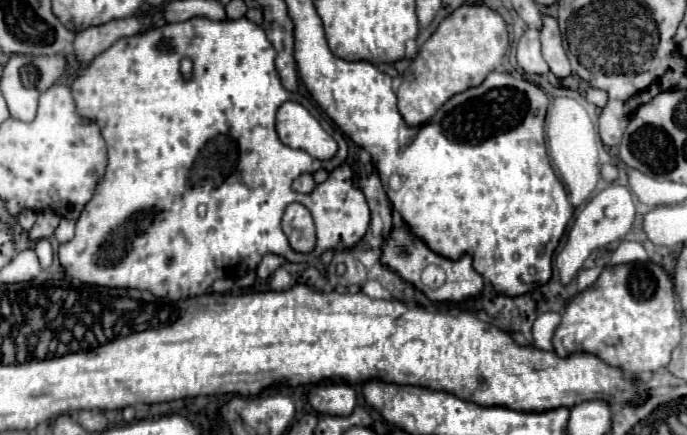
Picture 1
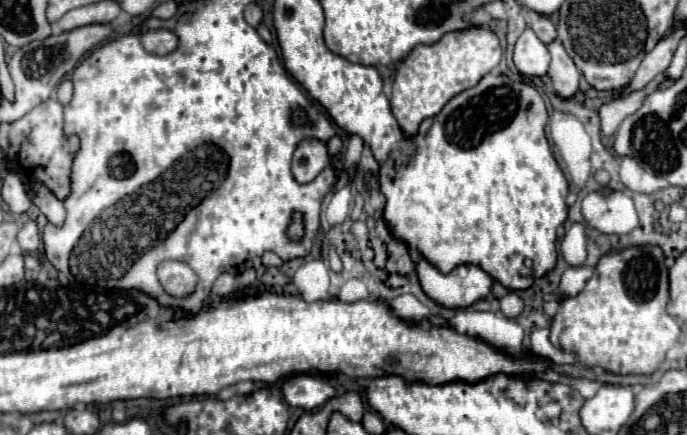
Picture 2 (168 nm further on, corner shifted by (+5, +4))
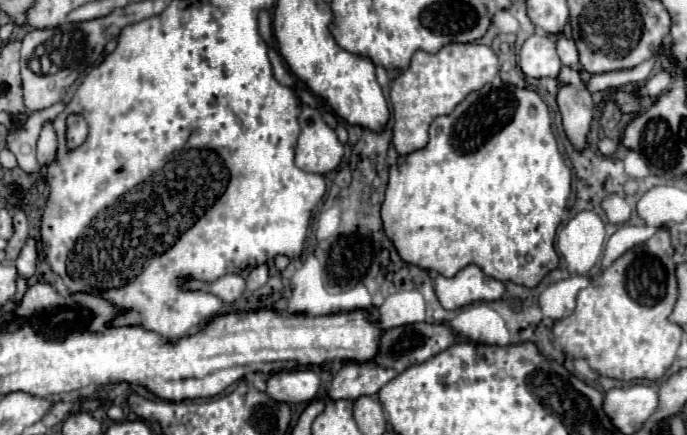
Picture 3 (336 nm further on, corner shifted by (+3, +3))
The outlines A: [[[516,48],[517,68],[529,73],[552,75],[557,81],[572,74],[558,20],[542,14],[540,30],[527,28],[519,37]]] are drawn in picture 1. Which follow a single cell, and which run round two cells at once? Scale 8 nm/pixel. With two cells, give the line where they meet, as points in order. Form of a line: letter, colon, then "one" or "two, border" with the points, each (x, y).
A: two, border (539, 30), (541, 54), (551, 74)

